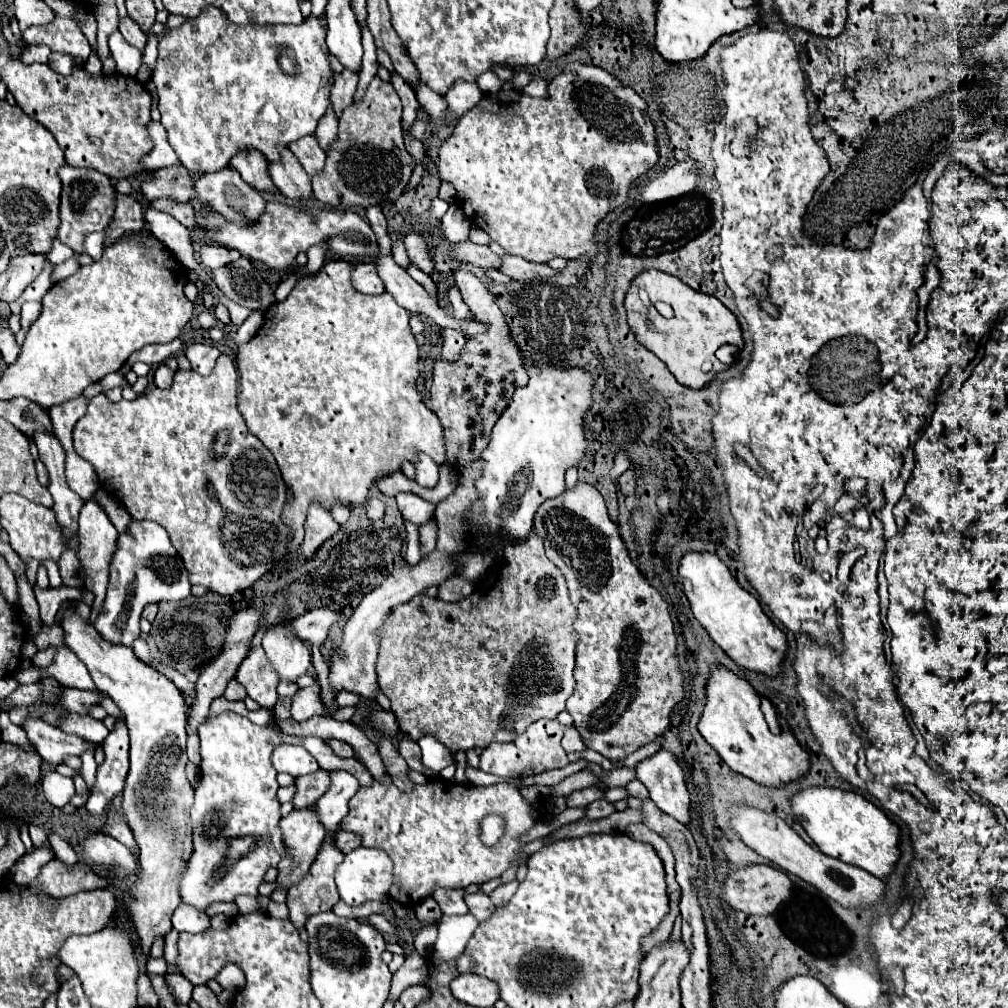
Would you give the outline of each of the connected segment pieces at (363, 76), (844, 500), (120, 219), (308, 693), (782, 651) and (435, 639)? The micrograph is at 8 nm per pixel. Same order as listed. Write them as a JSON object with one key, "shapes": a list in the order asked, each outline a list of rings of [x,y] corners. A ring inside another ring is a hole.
{"shapes":[[[[367,26],[361,29],[362,33],[362,47],[363,47],[363,57],[362,57],[362,69],[359,73],[359,82],[356,93],[354,97],[360,99],[364,96],[366,89],[370,81],[377,75],[377,55],[376,55],[376,45],[372,34],[370,33]]],[[[844,493],[839,501],[834,506],[834,511],[836,513],[844,513],[848,511],[852,511],[858,505],[857,499],[853,496],[849,495],[848,493]]],[[[116,191],[116,213],[114,219],[110,223],[108,235],[104,245],[112,245],[116,243],[116,239],[126,233],[126,231],[138,231],[144,227],[144,209],[142,205],[130,197],[130,195],[122,195]]],[[[318,685],[310,689],[300,689],[292,703],[292,719],[306,721],[314,715],[324,713],[324,703],[318,699]]],[[[688,551],[680,557],[678,575],[694,617],[736,665],[764,675],[780,673],[780,663],[786,657],[786,635],[762,611],[760,601],[738,585],[718,555]]],[[[530,531],[526,541],[508,545],[506,553],[504,553],[502,567],[498,567],[492,575],[496,575],[496,577],[486,579],[486,585],[474,589],[472,595],[468,595],[466,599],[456,601],[456,603],[446,603],[438,597],[428,597],[426,593],[420,593],[418,597],[394,607],[388,613],[388,617],[380,629],[380,651],[378,651],[378,661],[376,661],[378,685],[380,685],[382,693],[392,703],[392,713],[396,715],[400,731],[406,733],[412,741],[418,741],[424,735],[432,735],[452,753],[468,751],[468,749],[484,749],[492,741],[508,743],[508,741],[514,741],[520,733],[524,733],[534,721],[556,719],[556,715],[560,711],[564,711],[564,703],[570,697],[570,693],[574,691],[574,677],[572,677],[574,645],[576,645],[576,635],[574,635],[574,627],[572,627],[574,607],[570,605],[568,589],[566,589],[566,581],[564,581],[562,573],[548,561],[548,557],[544,553],[542,539],[534,531]]]]}

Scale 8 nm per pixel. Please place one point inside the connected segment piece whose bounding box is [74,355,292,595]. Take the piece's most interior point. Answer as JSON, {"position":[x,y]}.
{"position":[183,457]}

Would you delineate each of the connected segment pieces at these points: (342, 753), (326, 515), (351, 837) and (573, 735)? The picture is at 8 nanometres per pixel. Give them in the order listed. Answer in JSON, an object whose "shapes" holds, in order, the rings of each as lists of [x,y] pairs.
{"shapes":[[[[328,739],[325,742],[332,747],[333,752],[342,758],[354,758],[355,753],[350,745],[337,739]]],[[[312,503],[308,509],[304,529],[306,529],[306,537],[302,541],[302,553],[306,555],[306,559],[312,559],[316,549],[326,539],[330,539],[340,529],[340,525],[334,521],[328,509],[324,509],[320,503]]],[[[338,831],[334,835],[334,845],[342,851],[342,853],[350,853],[352,849],[360,847],[360,837],[354,833],[346,833],[346,831]]],[[[574,725],[566,727],[564,737],[562,737],[562,747],[564,747],[566,751],[582,751],[582,749],[584,749],[582,739],[580,739],[580,733],[576,733]]]]}

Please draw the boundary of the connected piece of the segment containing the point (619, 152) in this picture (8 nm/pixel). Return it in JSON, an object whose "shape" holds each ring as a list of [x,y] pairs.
{"shape":[[[568,63],[564,67],[562,73],[558,73],[552,81],[548,81],[548,97],[544,99],[536,99],[536,97],[528,97],[522,91],[500,91],[500,93],[484,93],[482,99],[466,113],[460,117],[452,137],[448,141],[444,141],[438,149],[438,177],[440,181],[448,181],[454,185],[456,189],[456,203],[466,211],[466,215],[472,219],[472,223],[480,229],[484,229],[492,241],[496,241],[506,253],[510,255],[520,255],[526,261],[532,263],[546,263],[554,257],[564,257],[564,259],[576,259],[582,253],[586,255],[594,255],[596,247],[594,247],[594,227],[596,223],[614,207],[618,207],[620,203],[626,201],[628,197],[628,187],[630,183],[640,177],[642,173],[646,173],[656,161],[658,161],[658,147],[656,147],[656,133],[654,133],[654,125],[648,121],[644,121],[646,117],[646,103],[642,97],[638,97],[634,93],[634,89],[626,87],[618,77],[606,73],[604,69],[596,67],[596,65],[584,65],[584,63]]]}

